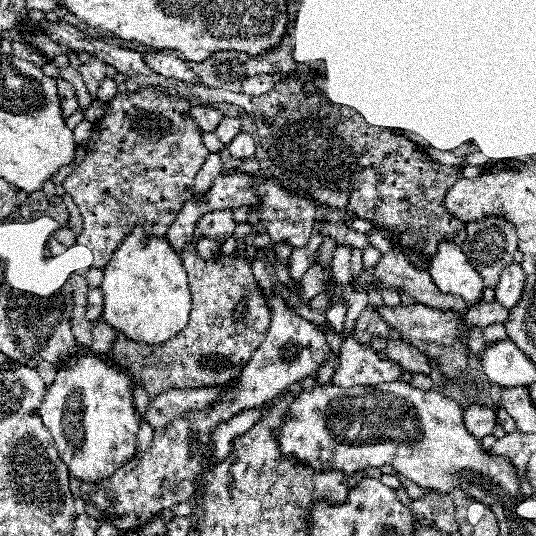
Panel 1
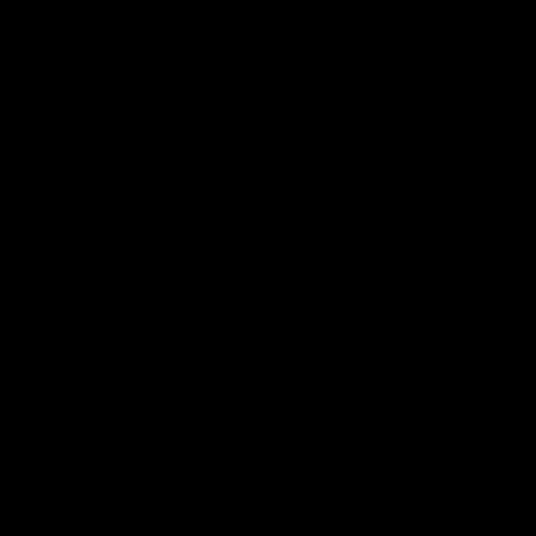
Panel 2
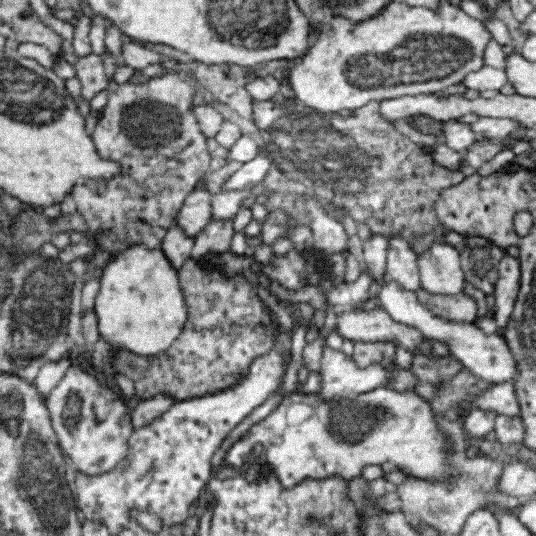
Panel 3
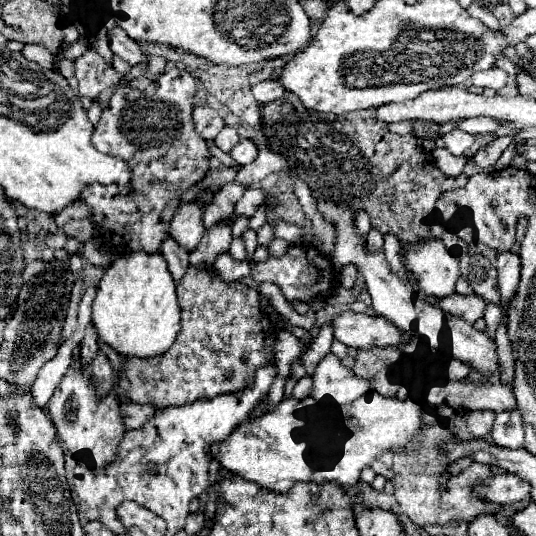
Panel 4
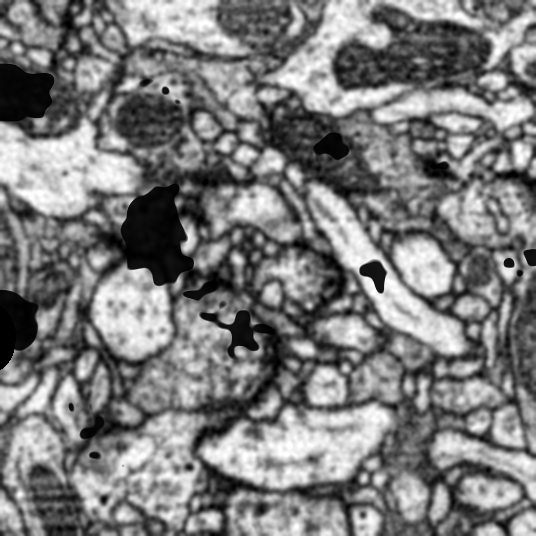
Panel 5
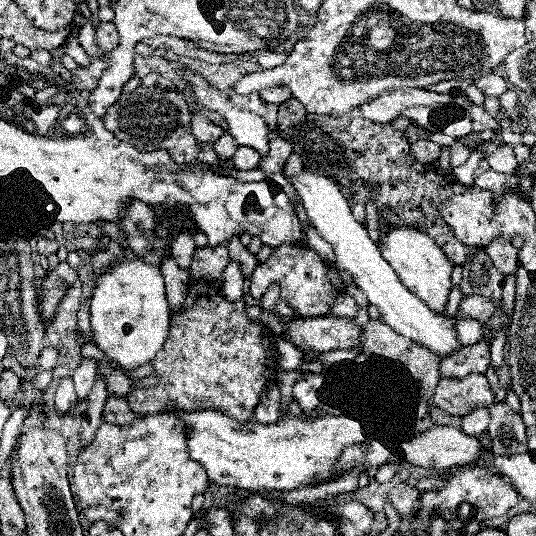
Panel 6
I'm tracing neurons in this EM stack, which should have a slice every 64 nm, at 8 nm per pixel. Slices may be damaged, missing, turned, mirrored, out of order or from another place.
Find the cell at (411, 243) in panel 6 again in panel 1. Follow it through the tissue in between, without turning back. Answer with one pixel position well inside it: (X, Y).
(450, 272)

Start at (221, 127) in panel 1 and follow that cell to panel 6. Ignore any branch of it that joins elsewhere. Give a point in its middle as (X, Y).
(226, 147)

